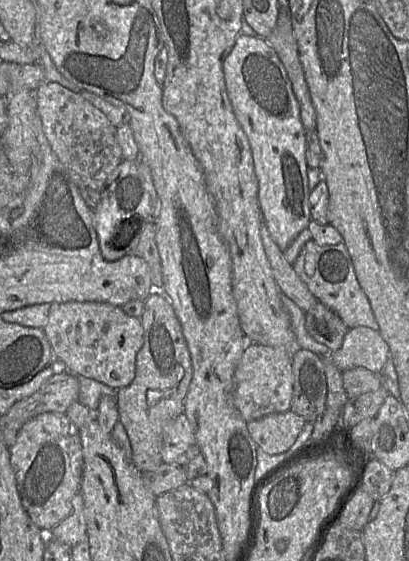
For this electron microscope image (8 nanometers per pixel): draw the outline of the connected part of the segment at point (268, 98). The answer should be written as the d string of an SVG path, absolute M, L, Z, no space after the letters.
M240 34L223 63L226 90L234 115L243 129L251 150L254 171L258 180L258 200L266 228L281 251L311 221L306 162L306 131L300 119L300 108L286 70L275 50L259 36Z

